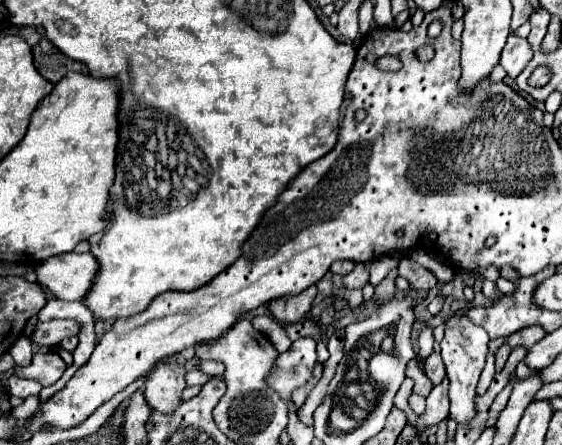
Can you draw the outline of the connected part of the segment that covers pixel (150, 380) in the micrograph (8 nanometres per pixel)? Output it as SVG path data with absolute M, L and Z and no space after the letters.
M161 361L145 379L145 399L147 403L165 413L173 413L177 403L181 403L181 391L185 389L185 369L175 361Z

